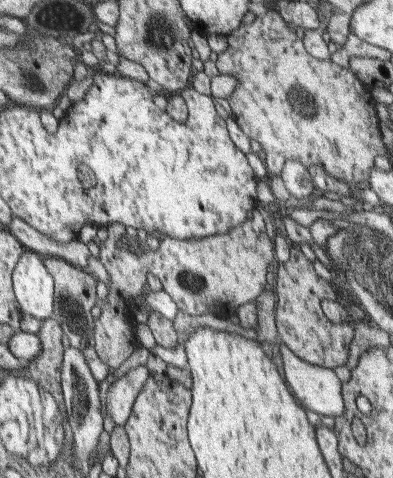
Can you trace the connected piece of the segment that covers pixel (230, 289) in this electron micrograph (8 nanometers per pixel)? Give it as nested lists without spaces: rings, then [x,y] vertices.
[[[254,210],[252,220],[230,229],[226,233],[182,240],[169,236],[159,236],[159,238],[157,250],[144,247],[142,254],[137,254],[119,245],[116,248],[112,240],[106,240],[106,237],[102,236],[97,259],[109,274],[108,296],[104,302],[99,302],[102,314],[99,319],[95,320],[93,337],[89,344],[94,347],[97,356],[109,368],[118,369],[120,364],[126,362],[130,358],[130,354],[136,350],[136,336],[134,336],[132,326],[137,307],[144,304],[142,300],[145,300],[144,286],[146,286],[148,272],[160,280],[163,290],[171,295],[178,307],[186,314],[200,316],[216,313],[224,316],[228,312],[236,313],[236,308],[239,308],[240,305],[254,301],[264,290],[268,290],[268,274],[272,274],[272,263],[275,265],[278,263],[276,252],[274,252],[276,237],[272,238],[272,230],[268,230],[268,222],[264,222],[264,218],[257,210]]]

